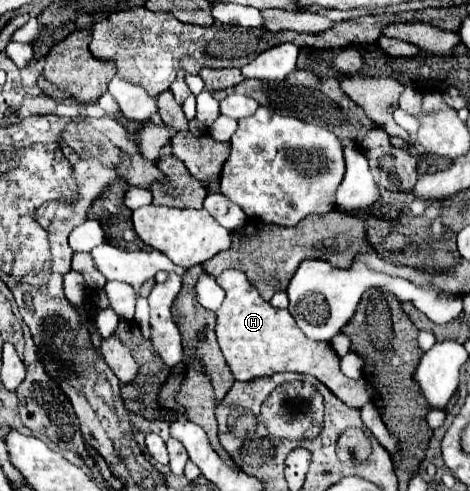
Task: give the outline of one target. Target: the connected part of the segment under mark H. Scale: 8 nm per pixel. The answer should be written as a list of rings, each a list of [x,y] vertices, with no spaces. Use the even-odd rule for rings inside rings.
[[[236,269],[224,271],[216,279],[222,289],[226,291],[224,303],[218,309],[218,321],[216,321],[216,335],[218,345],[224,353],[224,359],[238,381],[250,381],[254,377],[266,377],[274,373],[294,371],[312,375],[318,381],[322,381],[336,397],[340,397],[348,407],[362,409],[372,397],[374,397],[374,385],[360,379],[348,379],[338,365],[338,355],[330,347],[330,343],[312,341],[308,339],[300,327],[296,325],[294,317],[288,309],[274,309],[268,301],[264,301],[258,291],[250,285],[246,275]]]

